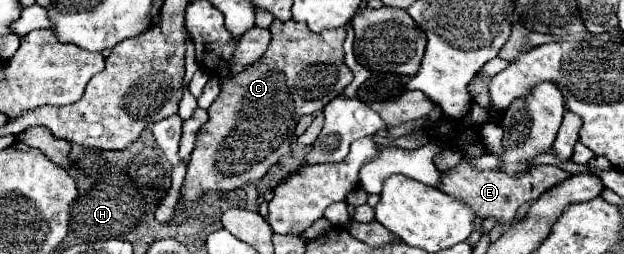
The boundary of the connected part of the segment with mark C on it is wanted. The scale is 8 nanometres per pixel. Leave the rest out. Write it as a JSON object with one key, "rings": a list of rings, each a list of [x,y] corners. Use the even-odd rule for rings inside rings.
{"rings":[[[275,19],[269,29],[273,39],[265,55],[257,63],[245,67],[241,73],[233,75],[227,83],[221,83],[219,97],[207,109],[209,121],[197,133],[197,143],[187,161],[187,173],[179,191],[179,203],[185,205],[187,201],[195,201],[207,191],[233,191],[249,181],[261,179],[269,167],[279,161],[279,157],[291,151],[297,121],[303,115],[321,113],[323,105],[341,95],[343,89],[353,81],[351,69],[347,69],[343,63],[343,27],[313,33],[303,21]]]}

